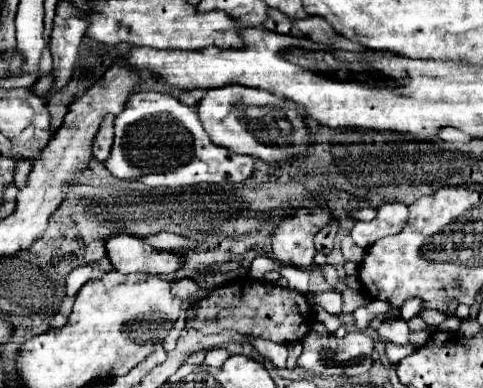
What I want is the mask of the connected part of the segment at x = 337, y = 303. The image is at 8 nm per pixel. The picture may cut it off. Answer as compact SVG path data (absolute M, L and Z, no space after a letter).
M334 290L316 293L316 305L328 313L338 316L341 314L341 295Z

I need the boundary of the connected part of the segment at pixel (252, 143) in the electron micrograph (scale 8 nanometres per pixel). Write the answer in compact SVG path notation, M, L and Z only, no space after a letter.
M241 84L211 88L199 100L197 114L205 132L217 146L239 154L251 154L265 162L281 162L287 158L297 158L307 148L309 132L295 104L259 88L247 88Z

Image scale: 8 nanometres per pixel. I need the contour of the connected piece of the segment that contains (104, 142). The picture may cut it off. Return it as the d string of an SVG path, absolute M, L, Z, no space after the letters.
M109 114L101 120L101 126L97 130L97 136L93 140L93 156L99 160L99 162L105 162L105 158L109 156L111 152L111 146L113 146L113 120L115 116Z

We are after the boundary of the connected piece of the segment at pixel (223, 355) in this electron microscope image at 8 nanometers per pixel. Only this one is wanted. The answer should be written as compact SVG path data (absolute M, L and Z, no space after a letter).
M212 349L206 352L204 363L209 366L220 367L227 358L229 358L229 354L225 349Z

